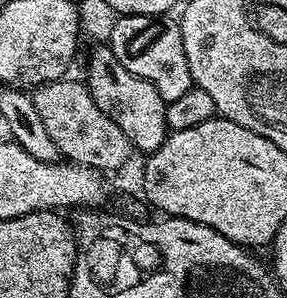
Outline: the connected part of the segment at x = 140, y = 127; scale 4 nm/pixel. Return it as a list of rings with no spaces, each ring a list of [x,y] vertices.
[[[108,43],[101,45],[89,56],[89,69],[83,75],[84,83],[89,90],[89,96],[103,110],[105,116],[110,116],[123,130],[123,134],[129,139],[130,145],[137,148],[141,154],[154,152],[165,141],[167,129],[165,126],[165,101],[159,98],[155,86],[143,78],[135,78],[131,70],[123,70],[115,58],[115,54],[109,49]]]

